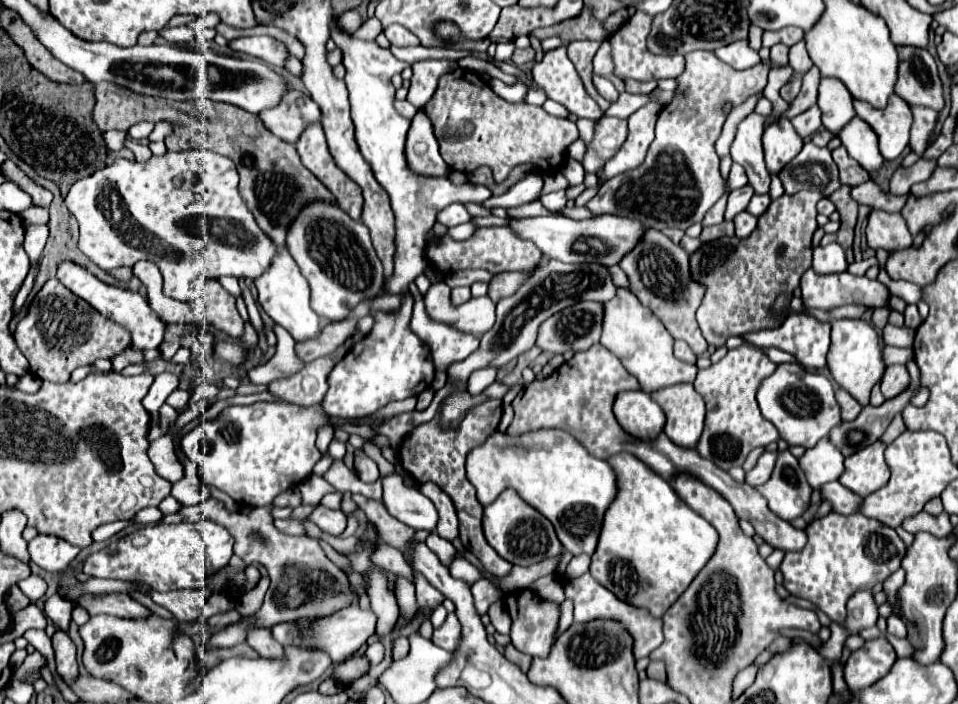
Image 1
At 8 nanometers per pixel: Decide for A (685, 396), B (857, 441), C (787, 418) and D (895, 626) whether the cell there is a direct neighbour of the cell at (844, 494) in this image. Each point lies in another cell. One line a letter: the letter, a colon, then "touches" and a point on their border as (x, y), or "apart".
A: apart
B: apart
C: apart
D: apart

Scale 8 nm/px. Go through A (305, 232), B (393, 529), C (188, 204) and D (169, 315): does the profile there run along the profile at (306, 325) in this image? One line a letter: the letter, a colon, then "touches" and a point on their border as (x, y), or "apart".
A: touches (306, 281)
B: apart
C: touches (270, 265)
D: apart

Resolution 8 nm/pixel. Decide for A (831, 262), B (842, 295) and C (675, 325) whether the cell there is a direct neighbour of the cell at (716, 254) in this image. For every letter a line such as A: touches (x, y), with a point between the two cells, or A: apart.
A: touches (811, 257)
B: touches (802, 274)
C: touches (700, 302)

